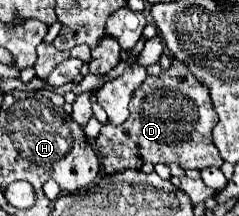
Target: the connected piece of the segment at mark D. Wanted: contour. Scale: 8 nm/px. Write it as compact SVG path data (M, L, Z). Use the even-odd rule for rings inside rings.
M172 61L168 69L162 69L156 77L146 77L146 81L136 89L130 101L130 117L122 125L102 125L96 139L98 153L102 157L102 167L106 173L116 173L124 169L140 169L144 161L150 163L180 163L182 169L204 169L220 167L222 157L212 141L212 129L218 115L212 107L208 87L196 81L194 73L180 61Z

